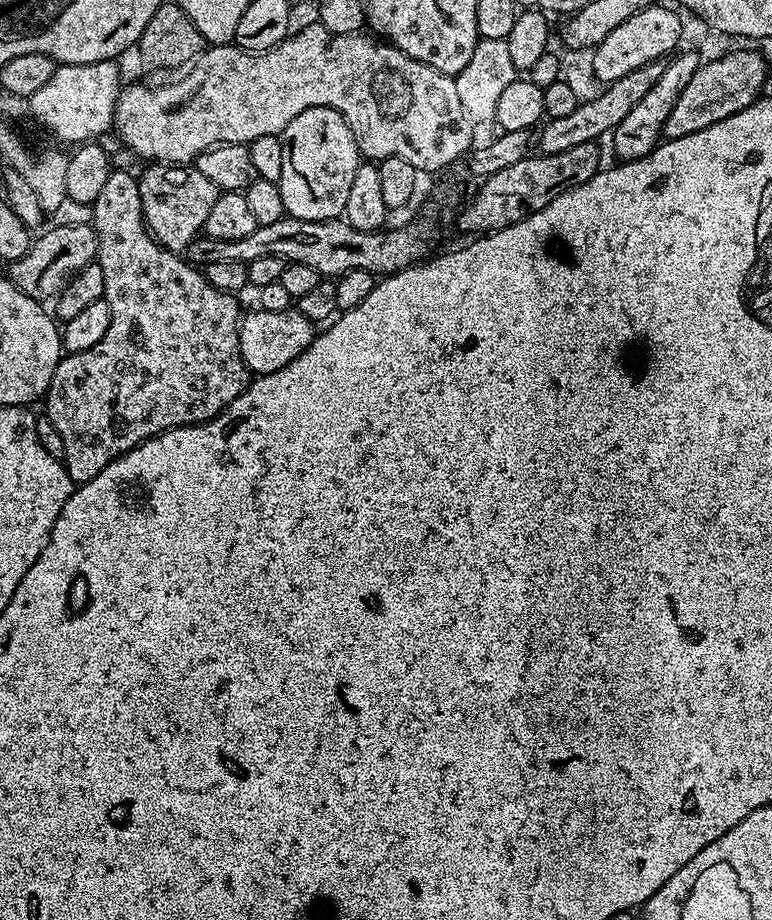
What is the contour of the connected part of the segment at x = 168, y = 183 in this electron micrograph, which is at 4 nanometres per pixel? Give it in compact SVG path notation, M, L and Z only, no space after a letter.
M152 162L145 168L148 169L138 176L145 229L169 252L183 253L190 242L203 233L206 218L214 202L218 202L221 191L214 186L214 182L198 174L195 166Z

